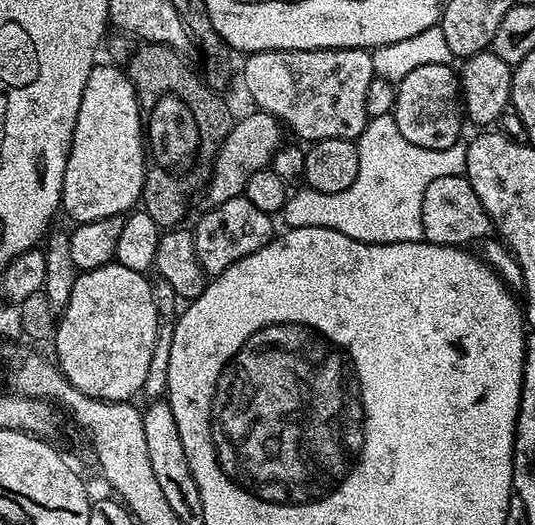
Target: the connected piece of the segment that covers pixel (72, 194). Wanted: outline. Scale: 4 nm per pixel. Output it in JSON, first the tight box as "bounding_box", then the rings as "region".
{"bounding_box":[61,64,146,224],"region":[[[95,64],[88,84],[84,84],[74,137],[70,140],[70,155],[66,157],[61,209],[67,210],[78,224],[116,218],[133,211],[139,205],[142,185],[146,182],[144,118],[138,97],[129,73],[121,65],[109,65]]]}

